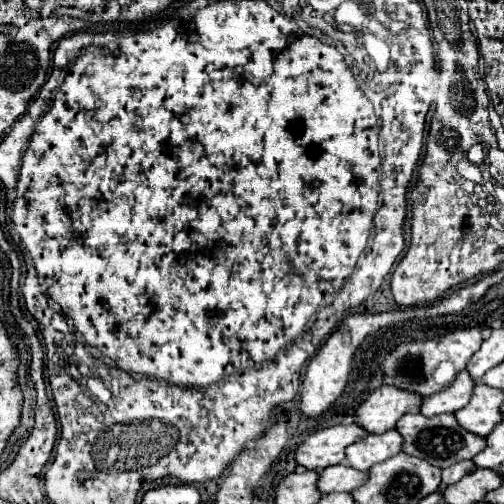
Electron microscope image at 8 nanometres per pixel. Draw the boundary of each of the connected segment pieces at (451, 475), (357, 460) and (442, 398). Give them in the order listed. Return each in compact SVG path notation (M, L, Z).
M464 461L464 463L460 463L460 465L452 465L452 467L448 467L448 469L442 471L442 481L444 481L444 485L456 483L456 481L460 481L464 475L472 473L474 469L476 469L476 463L474 463L474 461Z
M398 431L368 435L364 441L356 441L348 447L348 453L346 453L348 465L360 471L368 471L372 465L402 453L402 443L404 439Z
M460 371L456 375L456 381L452 381L452 385L448 385L448 389L424 399L424 405L420 409L420 413L424 413L426 417L432 415L442 415L442 413L454 413L458 409L462 409L464 405L468 405L472 391L474 391L474 379L470 377L468 371Z

